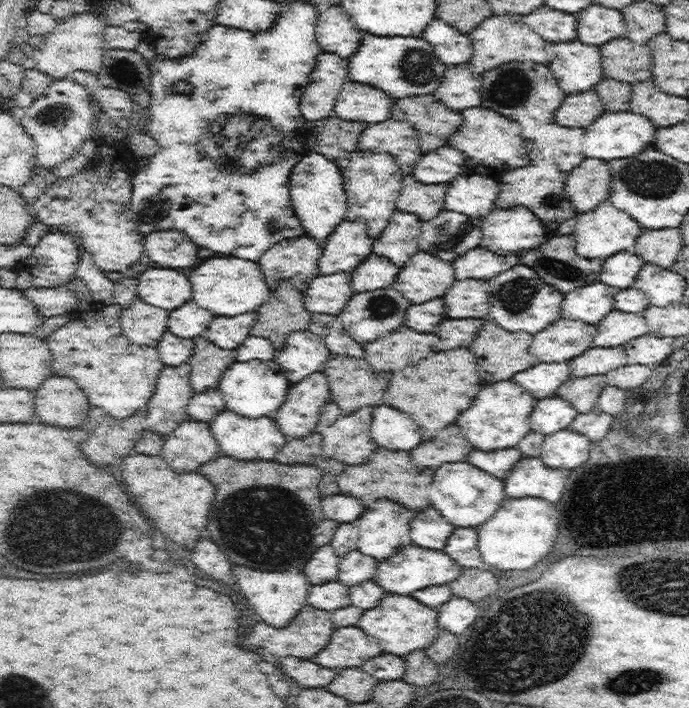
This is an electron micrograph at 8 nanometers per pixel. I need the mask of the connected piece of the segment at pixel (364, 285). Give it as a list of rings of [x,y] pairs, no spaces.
[[[370,254],[364,266],[360,265],[352,272],[352,288],[356,293],[362,293],[392,287],[400,269],[388,258]]]

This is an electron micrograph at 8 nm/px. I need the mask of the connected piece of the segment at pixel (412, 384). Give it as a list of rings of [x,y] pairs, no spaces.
[[[468,348],[436,352],[422,360],[418,366],[408,366],[394,374],[390,380],[384,402],[410,414],[420,426],[420,434],[428,440],[442,428],[450,426],[448,422],[456,422],[456,418],[472,404],[478,390],[482,388],[480,378],[476,374],[476,356]]]

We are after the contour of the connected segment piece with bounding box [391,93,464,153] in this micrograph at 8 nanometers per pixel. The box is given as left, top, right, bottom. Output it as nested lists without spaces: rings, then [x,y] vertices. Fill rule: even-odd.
[[[434,93],[424,98],[394,99],[391,118],[408,121],[416,126],[419,147],[424,153],[448,145],[452,134],[464,122],[461,111],[446,106]]]

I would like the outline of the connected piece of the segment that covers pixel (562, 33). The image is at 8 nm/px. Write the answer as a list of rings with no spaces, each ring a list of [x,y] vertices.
[[[542,5],[534,13],[527,14],[524,24],[538,32],[548,42],[568,42],[577,38],[577,15],[565,13]]]

